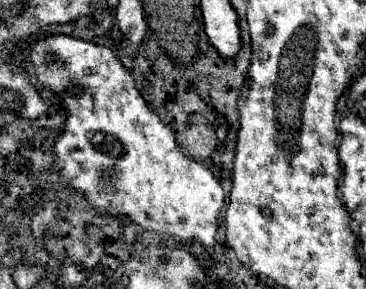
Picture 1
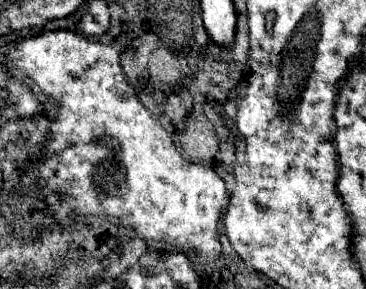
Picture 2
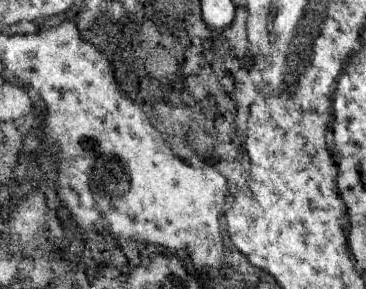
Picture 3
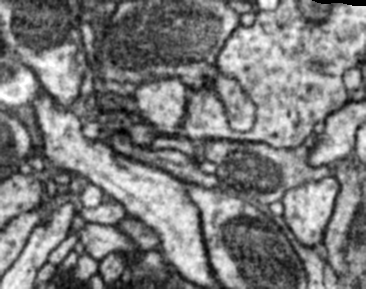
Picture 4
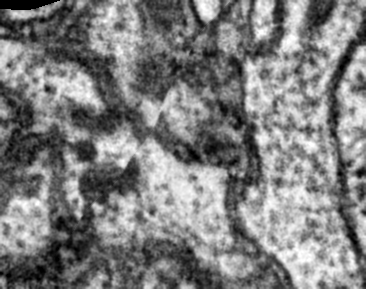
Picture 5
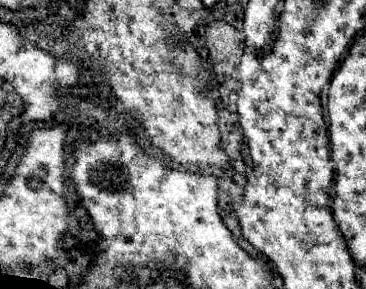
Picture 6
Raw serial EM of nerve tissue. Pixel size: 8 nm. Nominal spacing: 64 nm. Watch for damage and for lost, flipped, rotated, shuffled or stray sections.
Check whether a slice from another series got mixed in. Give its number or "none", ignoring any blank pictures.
4

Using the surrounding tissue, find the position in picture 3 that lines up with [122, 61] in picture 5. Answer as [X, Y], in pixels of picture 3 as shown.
[127, 53]

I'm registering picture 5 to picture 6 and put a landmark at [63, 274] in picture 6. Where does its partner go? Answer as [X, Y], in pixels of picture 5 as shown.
[68, 266]

